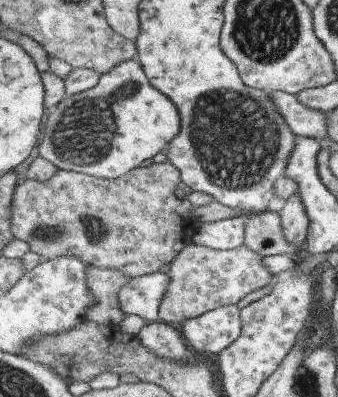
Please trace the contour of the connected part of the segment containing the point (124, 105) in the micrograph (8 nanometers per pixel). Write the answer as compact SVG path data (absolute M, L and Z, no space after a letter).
M127 60L102 75L95 86L79 95L69 95L59 102L47 118L45 135L40 144L40 157L49 160L58 169L84 173L101 179L119 179L141 167L147 160L159 153L165 153L166 147L182 132L182 114L174 101L155 88L147 77L140 62Z

